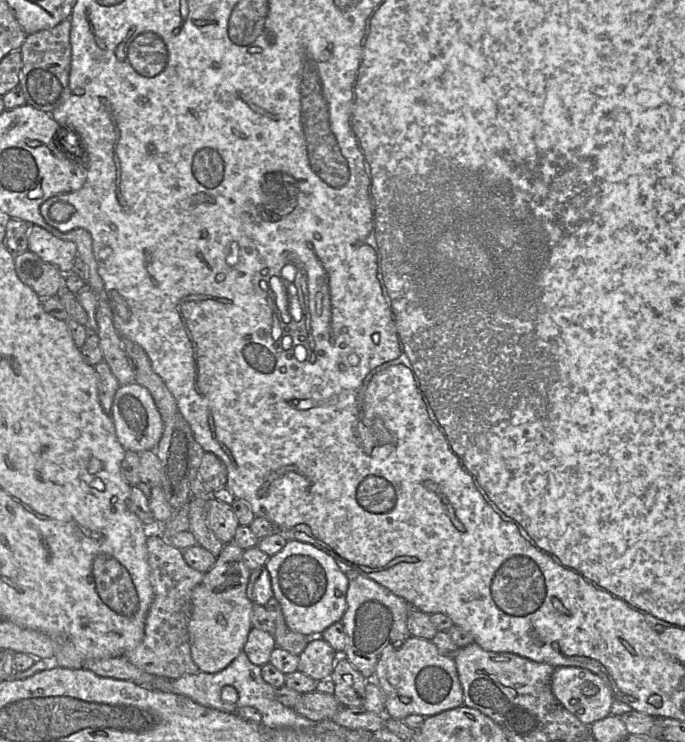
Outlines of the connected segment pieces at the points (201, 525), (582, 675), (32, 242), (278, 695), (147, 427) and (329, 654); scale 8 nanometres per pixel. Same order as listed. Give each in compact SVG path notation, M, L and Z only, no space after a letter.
M192 497L189 500L189 530L193 533L198 545L218 557L225 544L215 536L206 524L206 499L207 497Z
M573 666L555 667L551 689L562 706L586 726L611 715L612 691L590 670Z
M38 225L30 227L28 250L57 267L62 274L72 272L77 256L77 246L74 242L62 240Z
M285 685L276 689L275 698L313 722L331 720L342 707L334 694L318 691L301 694Z
M136 383L120 385L113 402L111 417L120 444L126 449L141 453L154 450L159 444L164 430L164 421L149 390Z
M321 636L312 637L304 651L298 656L298 670L316 681L331 676L334 665L342 654L338 654Z

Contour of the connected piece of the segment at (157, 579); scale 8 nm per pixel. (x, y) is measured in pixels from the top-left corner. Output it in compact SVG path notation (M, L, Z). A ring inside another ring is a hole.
M151 533L146 541L153 601L145 619L144 636L140 644L125 657L137 668L157 677L177 679L199 672L191 657L188 621L191 612L191 594L205 573L191 568L182 552L158 534Z

